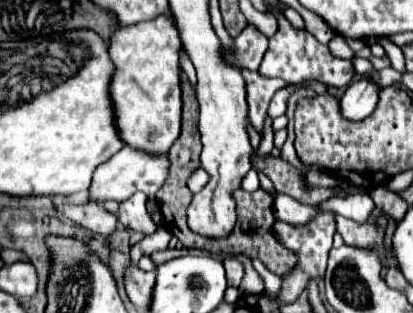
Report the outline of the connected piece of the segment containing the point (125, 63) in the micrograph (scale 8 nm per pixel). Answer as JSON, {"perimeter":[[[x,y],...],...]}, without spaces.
{"perimeter":[[[158,16],[154,20],[148,20],[148,22],[138,22],[134,26],[120,26],[112,36],[110,36],[110,58],[112,62],[116,64],[116,74],[110,82],[110,96],[114,100],[114,112],[116,112],[116,124],[118,124],[118,134],[120,138],[126,142],[126,146],[134,146],[136,150],[150,150],[152,154],[166,154],[170,150],[170,146],[174,144],[174,140],[178,138],[180,134],[180,114],[182,114],[182,88],[180,88],[180,72],[182,72],[182,66],[180,66],[180,60],[178,60],[178,52],[184,50],[182,46],[182,40],[180,40],[180,34],[178,34],[178,28],[176,28],[176,22],[172,16]]]}

